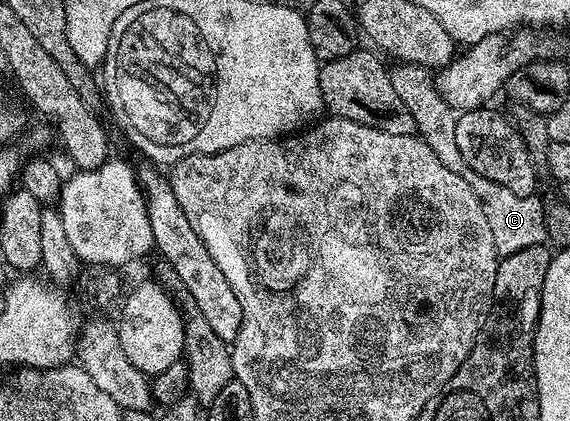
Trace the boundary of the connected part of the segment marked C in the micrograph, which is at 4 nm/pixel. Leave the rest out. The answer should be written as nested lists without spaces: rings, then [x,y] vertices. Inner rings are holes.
[[[399,62],[394,66],[395,68],[389,69],[392,86],[396,94],[400,94],[404,106],[412,110],[412,118],[418,127],[417,135],[429,146],[432,154],[436,154],[436,158],[440,158],[440,162],[448,166],[448,170],[460,174],[460,178],[464,178],[464,182],[472,186],[476,198],[482,203],[484,218],[488,218],[488,226],[492,226],[492,238],[496,242],[499,257],[516,254],[516,250],[525,250],[528,246],[543,243],[547,239],[543,201],[538,201],[537,195],[512,194],[512,190],[504,190],[504,186],[484,178],[484,174],[476,174],[476,170],[472,170],[472,166],[468,166],[468,162],[460,158],[460,150],[456,150],[458,113],[452,106],[448,106],[448,102],[442,97],[431,69]]]

